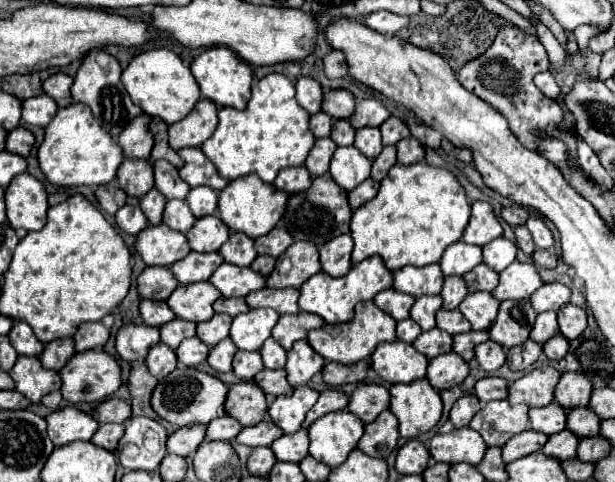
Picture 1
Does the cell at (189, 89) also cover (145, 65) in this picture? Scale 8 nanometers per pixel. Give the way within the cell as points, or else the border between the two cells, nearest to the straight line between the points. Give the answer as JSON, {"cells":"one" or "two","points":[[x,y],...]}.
{"cells":"one","points":[[167,75]]}

